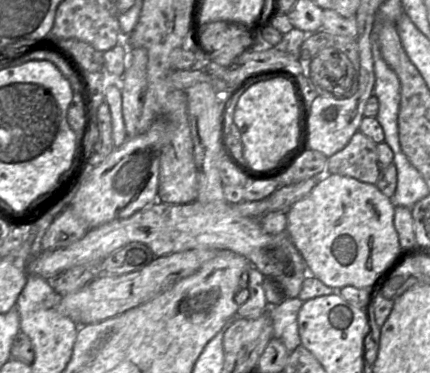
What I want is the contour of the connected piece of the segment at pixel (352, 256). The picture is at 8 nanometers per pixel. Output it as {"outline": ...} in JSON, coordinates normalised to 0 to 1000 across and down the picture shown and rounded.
{"outline":[[[756,464],[719,520],[665,568],[667,625],[700,678],[719,737],[772,772],[853,772],[930,676],[916,609],[919,547],[874,493]]]}

